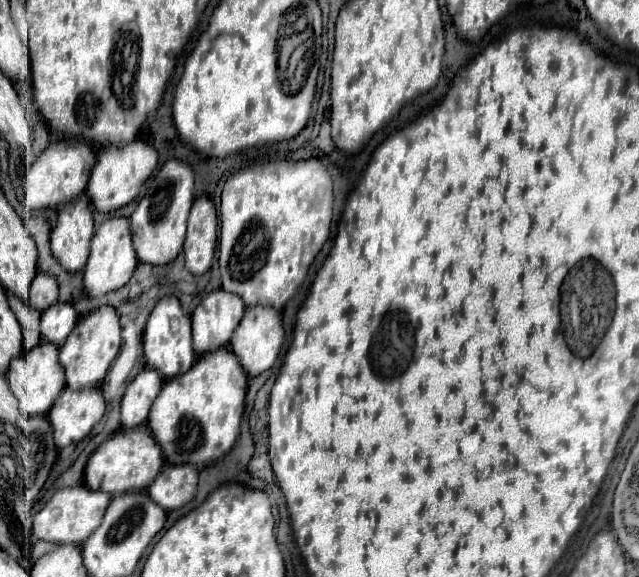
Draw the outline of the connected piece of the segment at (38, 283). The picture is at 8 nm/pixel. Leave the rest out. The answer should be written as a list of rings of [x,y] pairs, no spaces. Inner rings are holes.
[[[37,272],[31,284],[29,306],[43,312],[57,302],[57,294],[59,294],[59,286],[55,284],[55,280],[51,280],[51,276],[43,276],[43,272]]]

